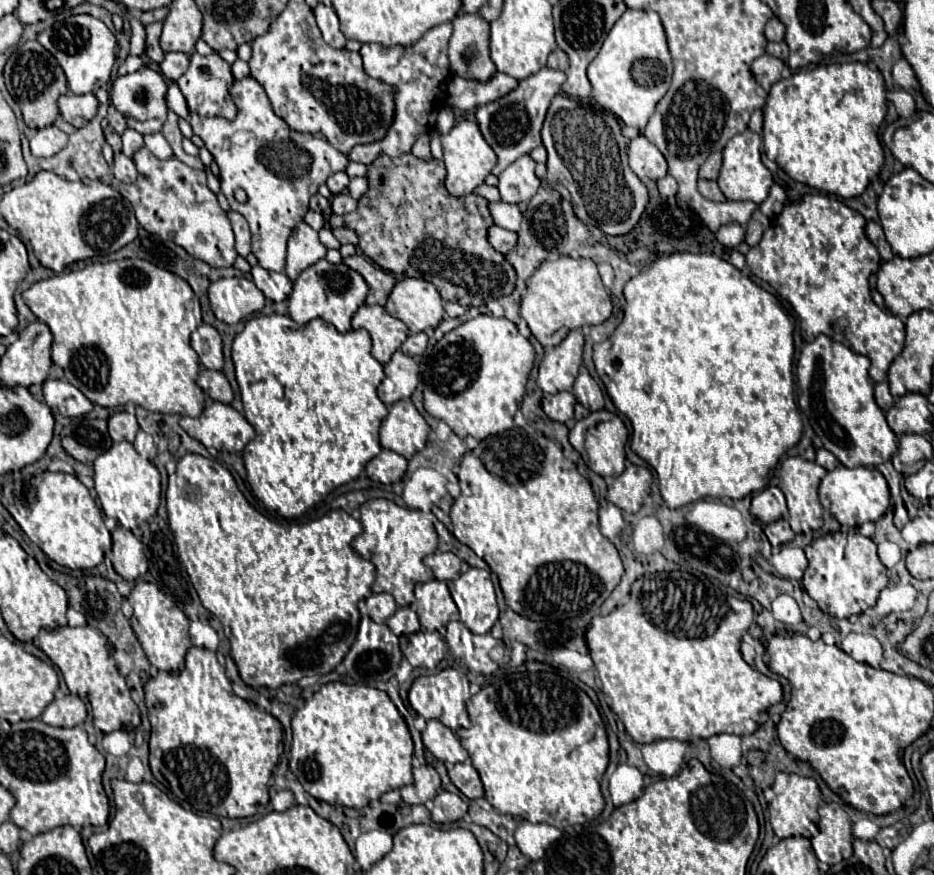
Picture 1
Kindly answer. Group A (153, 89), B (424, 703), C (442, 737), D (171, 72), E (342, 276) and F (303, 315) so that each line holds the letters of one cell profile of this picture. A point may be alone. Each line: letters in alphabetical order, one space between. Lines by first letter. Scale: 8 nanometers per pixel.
A
B
C
D
E F

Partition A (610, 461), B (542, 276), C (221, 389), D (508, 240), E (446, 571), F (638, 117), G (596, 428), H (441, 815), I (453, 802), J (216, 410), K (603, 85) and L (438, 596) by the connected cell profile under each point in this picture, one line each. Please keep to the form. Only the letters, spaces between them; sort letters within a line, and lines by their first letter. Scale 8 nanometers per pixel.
A G
B
C
D
E
F K
H I
J
L

